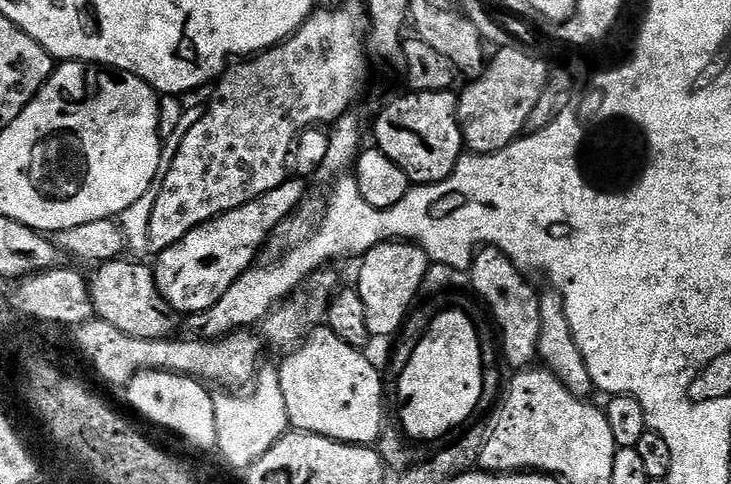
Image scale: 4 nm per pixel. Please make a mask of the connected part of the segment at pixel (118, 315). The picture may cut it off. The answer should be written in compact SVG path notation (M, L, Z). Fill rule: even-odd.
M132 258L111 260L99 265L90 276L92 306L95 315L105 320L110 326L130 334L134 338L166 340L173 335L177 317L162 298L156 285L156 273L144 264L135 264ZM176 319L176 320L175 320Z

